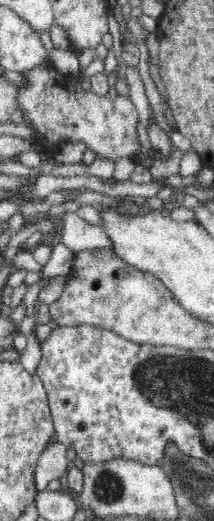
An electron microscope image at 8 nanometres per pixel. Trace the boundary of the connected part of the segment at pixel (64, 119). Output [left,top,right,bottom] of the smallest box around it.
[17,65,141,159]

